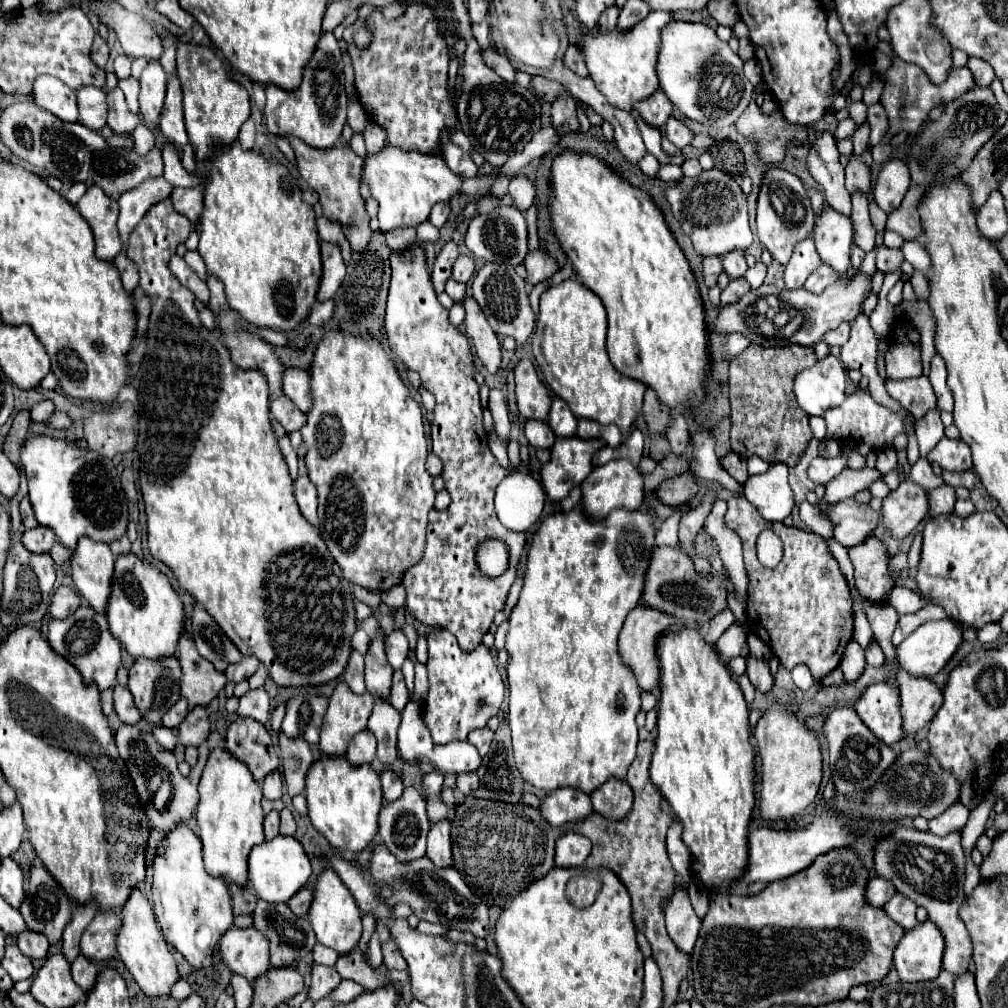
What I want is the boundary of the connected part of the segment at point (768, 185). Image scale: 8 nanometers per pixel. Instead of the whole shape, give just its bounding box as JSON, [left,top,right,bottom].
[756,167,814,267]

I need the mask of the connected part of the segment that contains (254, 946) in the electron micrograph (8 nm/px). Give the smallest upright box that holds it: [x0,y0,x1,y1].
[218,927,268,983]

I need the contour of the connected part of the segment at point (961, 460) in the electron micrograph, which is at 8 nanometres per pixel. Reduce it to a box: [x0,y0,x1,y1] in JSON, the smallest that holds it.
[928,437,972,471]

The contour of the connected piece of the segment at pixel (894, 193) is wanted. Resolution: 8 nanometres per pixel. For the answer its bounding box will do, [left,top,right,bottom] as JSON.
[874,159,910,213]

